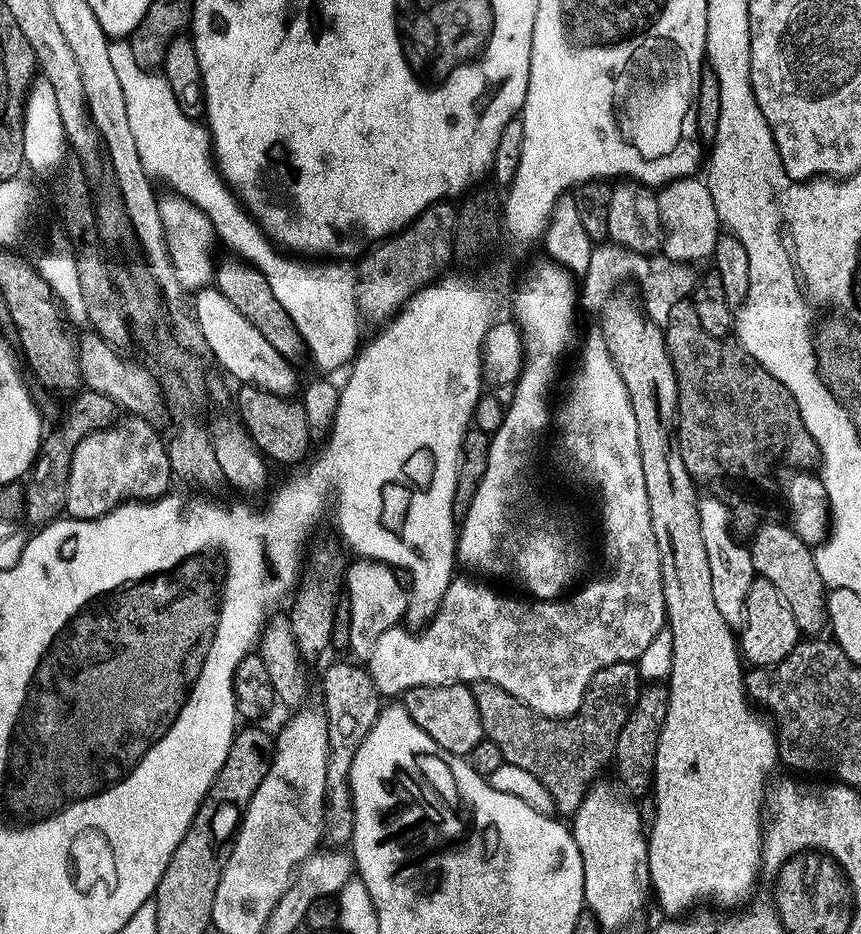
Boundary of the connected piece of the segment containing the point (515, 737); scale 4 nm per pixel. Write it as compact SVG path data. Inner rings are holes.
M614 662L594 674L590 695L584 705L573 716L563 718L539 716L518 698L502 690L502 686L477 682L471 685L471 690L474 702L478 702L484 735L502 750L504 762L534 774L534 778L550 790L557 813L574 814L588 789L597 783L599 776L596 775L613 759L618 734L622 734L622 726L626 726L626 718L641 687L642 677L635 663Z

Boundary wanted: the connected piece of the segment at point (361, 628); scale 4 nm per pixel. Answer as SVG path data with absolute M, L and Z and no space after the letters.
M363 558L346 568L346 600L348 596L348 644L356 658L366 658L374 650L374 642L387 628L395 628L405 619L410 603L405 585L401 584L397 569L381 560Z

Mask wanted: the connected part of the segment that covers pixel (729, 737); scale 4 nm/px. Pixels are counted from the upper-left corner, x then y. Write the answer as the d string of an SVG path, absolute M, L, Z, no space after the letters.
M617 298L609 299L607 303L603 305L602 312L604 312L604 321L602 321L600 325L598 325L598 328L603 335L604 341L606 342L610 358L614 362L614 366L618 370L618 374L622 378L622 382L626 386L626 394L630 398L630 406L634 410L634 422L638 422L638 450L640 451L640 457L642 458L642 478L646 478L646 498L650 502L650 518L652 519L652 525L654 526L654 538L658 542L658 554L660 555L660 573L662 574L662 590L664 591L664 614L666 617L666 631L673 636L672 675L669 676L666 681L666 687L668 690L666 717L664 723L662 724L662 730L659 731L658 748L655 752L655 770L653 772L652 792L653 794L656 794L656 816L654 818L653 824L650 824L650 829L648 832L648 869L650 870L651 874L652 890L655 899L657 896L661 908L666 912L664 914L668 916L680 916L684 914L684 910L694 905L700 898L711 897L714 901L720 904L724 904L726 906L734 906L736 904L742 903L744 900L745 902L749 901L753 897L753 894L755 893L758 884L760 856L761 849L763 848L764 803L766 800L766 791L768 788L767 784L769 783L768 776L771 774L774 766L777 766L779 761L778 741L776 741L776 733L773 723L765 715L762 715L759 711L757 711L757 709L753 707L753 705L749 701L748 693L744 690L744 678L746 672L745 669L740 669L740 664L742 665L742 653L738 647L737 637L734 635L734 630L726 622L726 618L722 618L722 614L718 614L718 606L714 606L714 590L710 590L710 562L706 562L706 546L702 546L702 530L698 530L698 516L696 510L696 505L698 503L698 495L696 496L696 492L698 492L698 490L697 487L694 485L694 477L692 477L691 474L688 473L688 471L686 470L686 466L682 466L680 451L676 449L674 443L674 433L676 430L677 422L676 407L678 406L678 386L676 385L676 379L674 378L672 363L670 362L670 358L668 357L668 348L666 347L666 345L664 345L664 337L660 334L656 334L656 336L648 336L649 321L646 319L646 316L646 321L644 321L643 314L640 313L639 310L636 309L630 301L616 299Z

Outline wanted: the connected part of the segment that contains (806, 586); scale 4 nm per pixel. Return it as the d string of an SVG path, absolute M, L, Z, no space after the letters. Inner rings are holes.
M761 523L750 537L750 551L757 577L766 582L774 582L774 587L786 598L798 622L801 633L816 634L826 624L826 589L818 574L818 566L812 557L813 549L787 523Z

